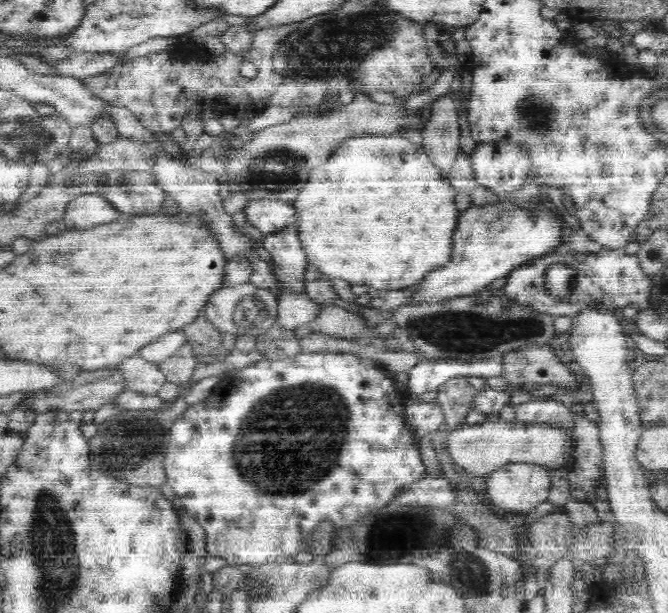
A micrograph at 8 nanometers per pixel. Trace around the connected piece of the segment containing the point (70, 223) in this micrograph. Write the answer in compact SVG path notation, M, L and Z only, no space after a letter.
M80 192L66 202L62 212L66 230L81 230L116 221L121 215L98 193Z

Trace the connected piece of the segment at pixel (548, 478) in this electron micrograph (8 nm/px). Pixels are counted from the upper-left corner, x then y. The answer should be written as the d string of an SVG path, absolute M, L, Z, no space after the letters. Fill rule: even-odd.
M507 461L506 464L502 464L494 472L488 474L488 479L486 479L487 498L491 504L499 509L504 509L507 512L527 513L536 508L538 504L548 500L548 494L552 488L552 471L556 469L558 467L553 468L548 464L534 464L533 461Z

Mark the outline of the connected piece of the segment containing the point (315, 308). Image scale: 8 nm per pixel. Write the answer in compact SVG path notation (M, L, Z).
M305 295L282 296L279 298L277 322L284 328L296 329L319 316L320 306Z

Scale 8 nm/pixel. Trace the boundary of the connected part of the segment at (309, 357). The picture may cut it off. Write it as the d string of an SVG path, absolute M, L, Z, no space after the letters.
M301 352L296 354L294 357L279 359L279 360L266 360L262 359L255 364L246 366L246 368L232 371L226 380L219 382L210 394L210 398L206 398L202 403L196 403L190 405L187 409L179 416L176 416L171 428L170 444L168 450L165 452L165 475L167 476L167 484L174 490L176 496L182 501L186 511L190 516L194 517L199 524L203 527L206 534L206 548L208 554L211 556L219 556L228 563L243 563L254 566L267 565L272 561L284 560L288 556L296 556L302 554L302 552L310 552L310 545L313 542L314 530L318 529L323 522L328 521L332 524L333 528L350 528L352 524L360 522L376 512L377 510L385 508L389 504L396 502L396 498L400 498L404 492L408 491L410 487L416 483L420 483L428 476L426 472L426 464L422 460L422 454L420 454L420 437L417 433L409 428L409 424L404 420L404 404L402 400L390 400L390 396L384 396L382 390L382 384L380 384L380 378L392 378L392 372L384 372L384 370L378 370L376 368L376 361L370 357L360 357L358 354L353 352Z

